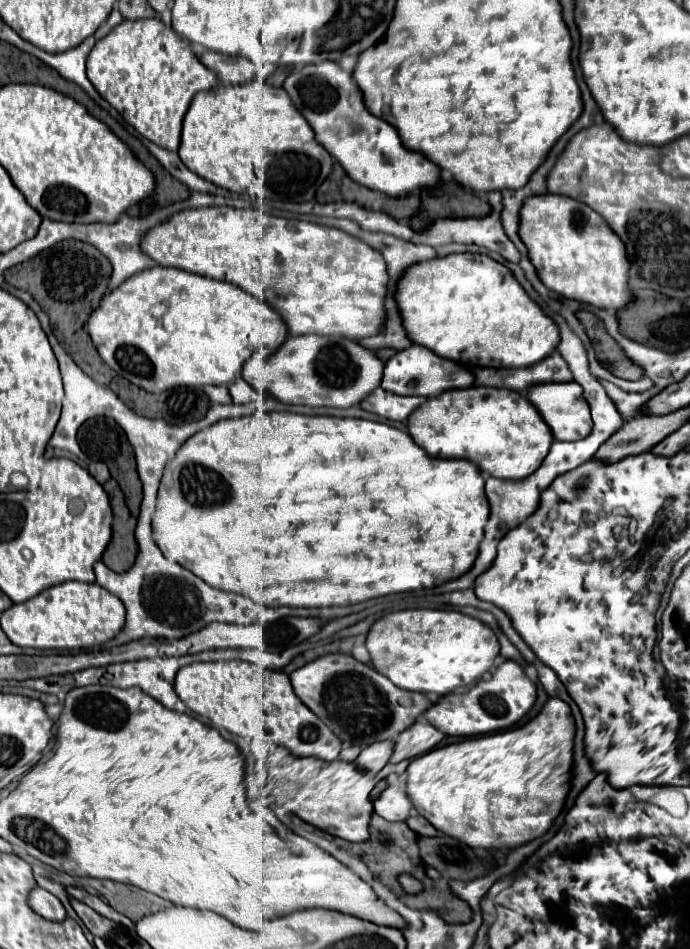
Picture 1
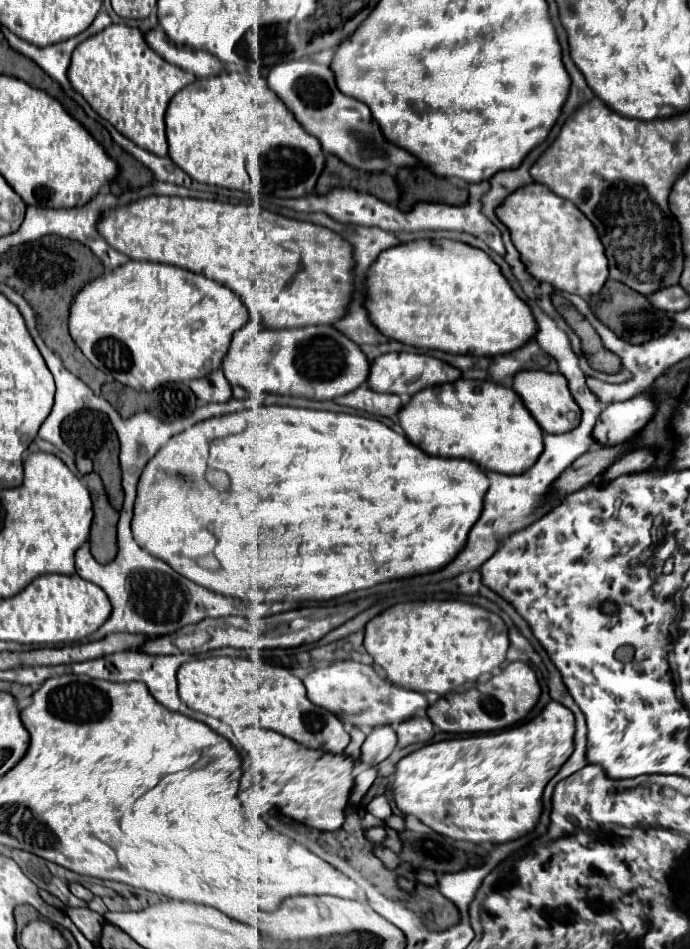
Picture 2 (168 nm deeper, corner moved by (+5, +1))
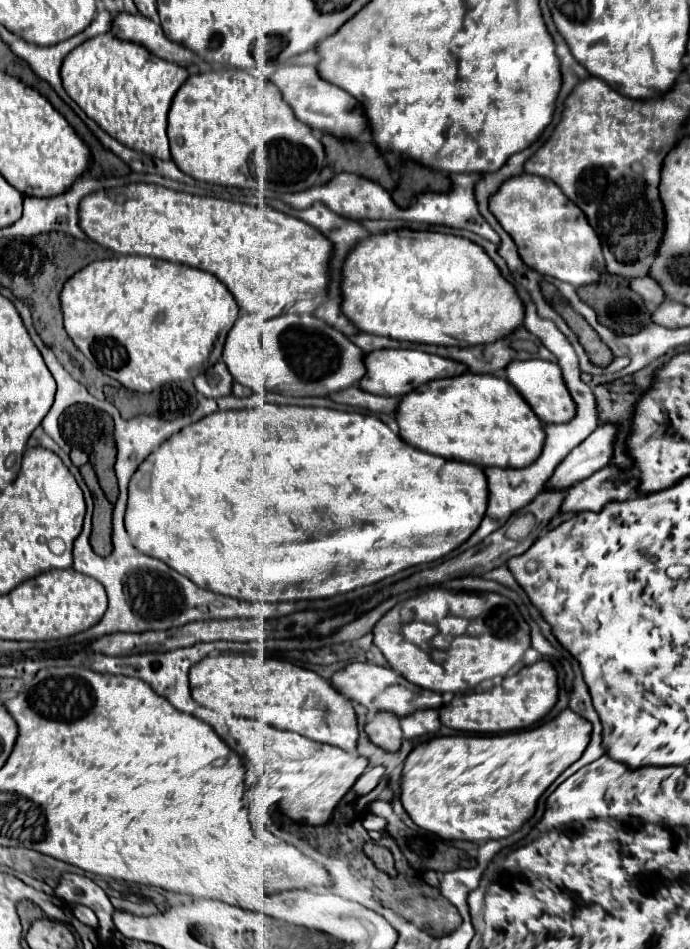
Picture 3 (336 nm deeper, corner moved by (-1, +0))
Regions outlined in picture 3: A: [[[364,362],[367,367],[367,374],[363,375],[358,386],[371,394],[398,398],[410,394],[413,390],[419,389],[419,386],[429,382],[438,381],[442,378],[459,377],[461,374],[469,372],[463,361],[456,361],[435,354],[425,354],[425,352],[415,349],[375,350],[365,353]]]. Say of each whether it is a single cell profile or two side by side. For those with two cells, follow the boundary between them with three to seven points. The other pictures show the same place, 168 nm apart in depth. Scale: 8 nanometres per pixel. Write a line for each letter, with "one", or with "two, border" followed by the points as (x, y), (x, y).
A: one

